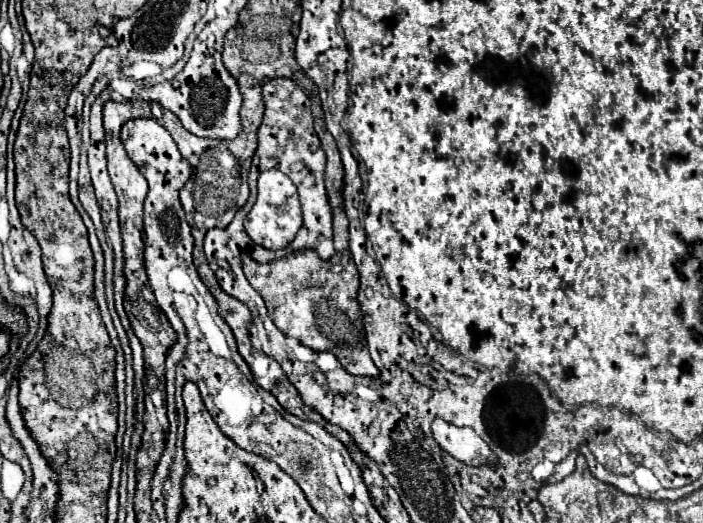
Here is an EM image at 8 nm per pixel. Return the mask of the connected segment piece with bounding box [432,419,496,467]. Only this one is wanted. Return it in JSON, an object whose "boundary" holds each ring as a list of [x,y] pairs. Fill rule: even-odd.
{"boundary":[[[434,419],[432,435],[442,451],[466,465],[482,467],[488,463],[496,463],[496,453],[484,443],[484,439],[474,433],[474,429],[462,429],[442,419]]]}

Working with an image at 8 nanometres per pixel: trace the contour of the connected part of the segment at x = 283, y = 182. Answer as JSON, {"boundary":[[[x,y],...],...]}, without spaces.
{"boundary":[[[278,169],[264,171],[258,179],[258,199],[244,221],[248,237],[264,249],[278,251],[278,249],[288,247],[288,243],[292,243],[292,239],[296,237],[296,233],[302,227],[302,221],[304,219],[302,219],[302,211],[300,211],[300,199],[298,199],[296,185]]]}

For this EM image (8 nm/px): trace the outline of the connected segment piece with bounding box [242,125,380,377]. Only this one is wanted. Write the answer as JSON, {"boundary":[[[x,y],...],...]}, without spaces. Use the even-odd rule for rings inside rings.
{"boundary":[[[314,125],[320,143],[326,151],[328,163],[326,163],[326,195],[332,207],[334,217],[334,247],[336,253],[332,259],[322,261],[316,251],[296,251],[292,255],[286,255],[272,263],[256,263],[248,255],[242,257],[244,275],[250,281],[250,285],[262,295],[266,301],[268,313],[274,321],[274,325],[288,337],[298,339],[302,345],[316,349],[316,351],[330,351],[338,357],[342,367],[352,375],[364,375],[364,377],[378,377],[378,369],[374,361],[370,359],[366,341],[364,341],[364,323],[362,313],[356,301],[356,293],[360,287],[358,271],[352,261],[350,249],[348,249],[348,219],[342,207],[342,161],[336,147],[334,137],[328,133],[326,127]]]}

